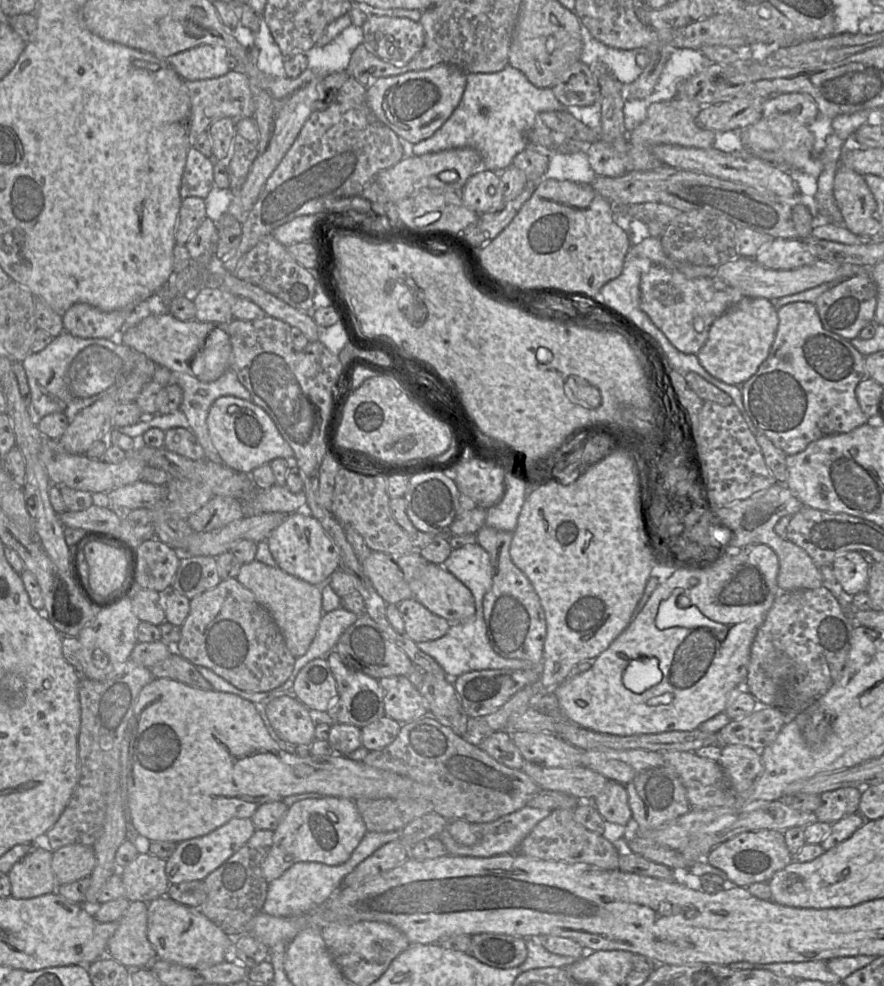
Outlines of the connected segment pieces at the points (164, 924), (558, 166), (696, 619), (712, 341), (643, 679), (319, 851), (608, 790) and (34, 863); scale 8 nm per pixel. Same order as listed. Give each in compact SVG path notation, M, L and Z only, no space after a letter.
M167 895L148 902L147 937L157 958L189 968L207 968L232 959L235 939L208 919L199 908L183 905Z
M550 152L546 178L590 184L597 177L591 168L586 152Z
M671 595L661 602L655 619L659 629L671 627L698 628L702 626L703 614L694 605L683 607L678 603L678 596Z
M743 297L713 322L705 344L696 354L699 363L714 378L741 386L767 358L777 328L777 309L771 300Z
M646 657L629 661L623 673L622 682L627 689L639 694L658 684L662 677L658 659Z
M322 797L297 801L274 830L272 846L262 863L263 876L268 883L272 882L297 862L340 865L350 858L366 832L352 799Z
M608 781L592 803L606 822L626 826L632 818L626 787L618 782Z
M45 844L35 845L12 866L7 873L12 897L33 898L57 890L56 877L51 867L52 852Z

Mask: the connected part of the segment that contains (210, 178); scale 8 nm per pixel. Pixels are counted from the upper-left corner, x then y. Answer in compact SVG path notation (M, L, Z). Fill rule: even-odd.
M190 146L181 178L180 196L182 199L195 196L205 199L214 187L214 160Z

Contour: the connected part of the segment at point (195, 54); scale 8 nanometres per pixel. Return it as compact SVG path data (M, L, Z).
M198 45L165 59L184 81L218 78L230 71L229 54L218 45Z

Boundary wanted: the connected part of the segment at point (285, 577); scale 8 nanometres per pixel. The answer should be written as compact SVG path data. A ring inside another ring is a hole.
M256 560L242 564L236 579L249 589L271 614L290 653L295 658L304 655L315 637L323 615L320 586L288 574L280 567L271 567Z

